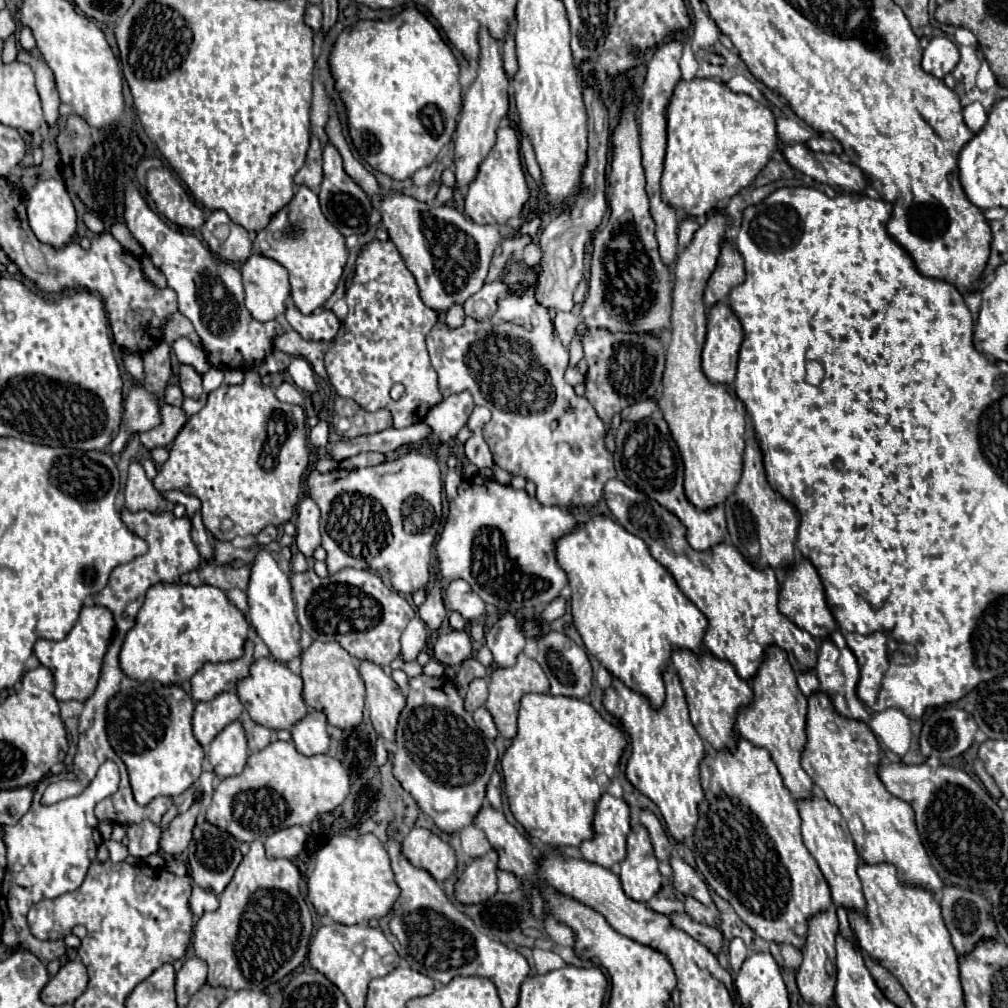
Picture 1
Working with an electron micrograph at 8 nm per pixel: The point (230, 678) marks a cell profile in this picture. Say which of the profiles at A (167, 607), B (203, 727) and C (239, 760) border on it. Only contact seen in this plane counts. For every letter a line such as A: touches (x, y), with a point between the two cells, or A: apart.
A: touches (221, 661)
B: touches (215, 696)
C: apart

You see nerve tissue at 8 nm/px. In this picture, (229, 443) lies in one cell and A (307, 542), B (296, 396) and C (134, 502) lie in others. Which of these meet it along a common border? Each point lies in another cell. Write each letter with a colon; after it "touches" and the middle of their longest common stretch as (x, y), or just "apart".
A: touches (296, 505)
B: touches (285, 401)
C: touches (155, 487)

